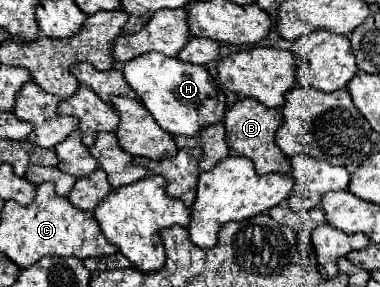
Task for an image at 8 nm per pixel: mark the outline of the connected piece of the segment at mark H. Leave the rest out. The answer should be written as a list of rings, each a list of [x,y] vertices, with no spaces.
[[[144,53],[124,63],[124,77],[156,123],[172,135],[196,137],[204,127],[224,119],[224,95],[202,65],[190,65],[162,53]]]

